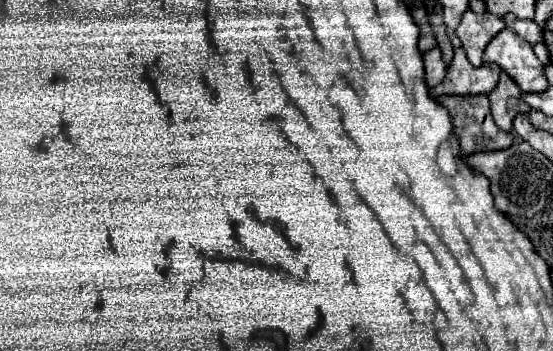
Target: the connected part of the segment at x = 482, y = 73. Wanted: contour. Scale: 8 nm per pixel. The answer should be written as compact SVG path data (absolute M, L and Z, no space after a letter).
M464 49L454 51L454 59L448 67L448 77L444 83L432 89L432 95L480 95L490 93L500 77L500 67L496 63L484 63L482 67L472 67L466 59Z

